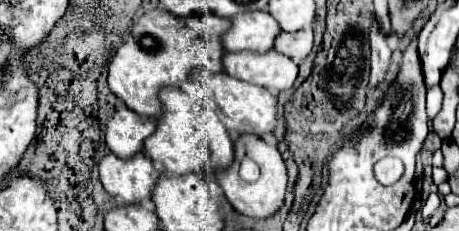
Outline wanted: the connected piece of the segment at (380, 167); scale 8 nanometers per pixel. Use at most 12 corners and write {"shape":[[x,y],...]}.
{"shape":[[383,158],[375,164],[381,184],[395,184],[403,174],[399,158]]}

